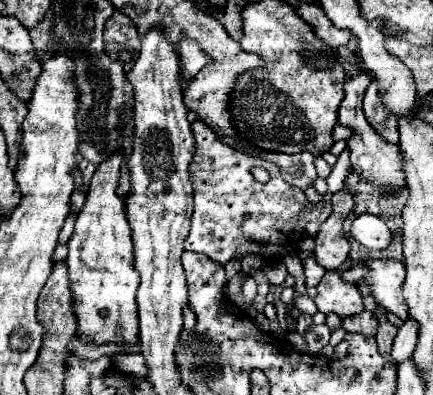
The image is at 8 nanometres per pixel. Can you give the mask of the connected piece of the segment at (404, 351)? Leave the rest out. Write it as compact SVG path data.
M407 319L401 327L399 327L399 333L395 337L395 343L393 343L393 359L397 363L409 359L413 355L413 349L417 345L417 321L413 319Z

